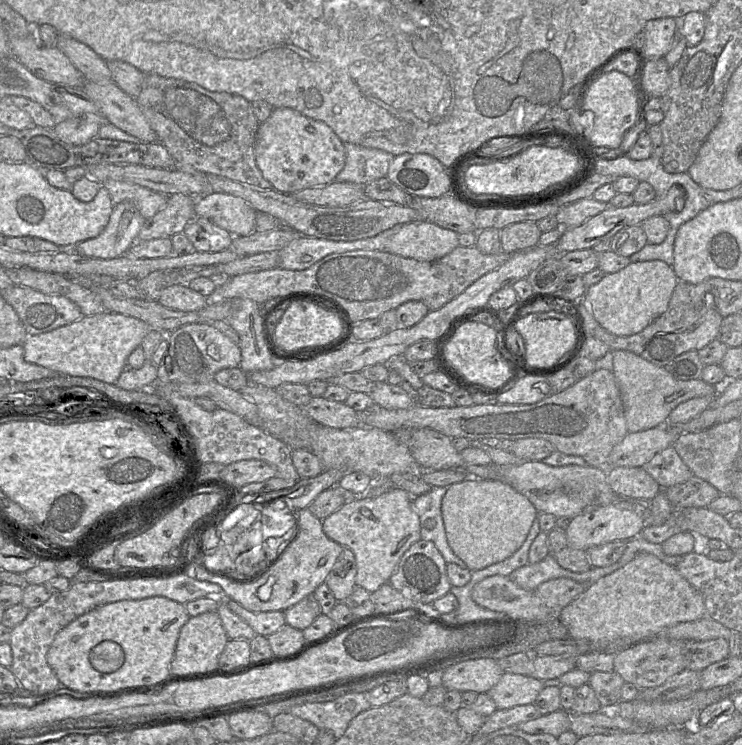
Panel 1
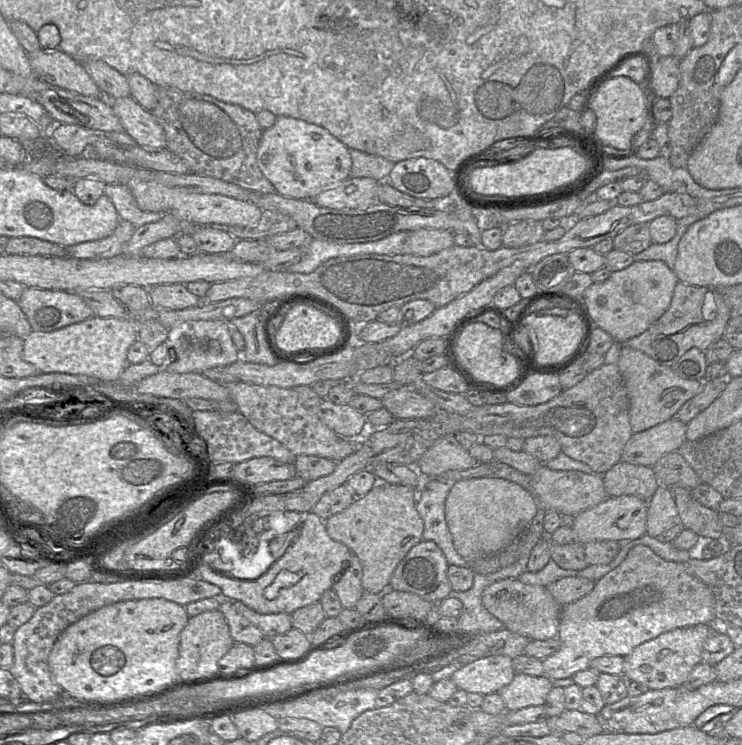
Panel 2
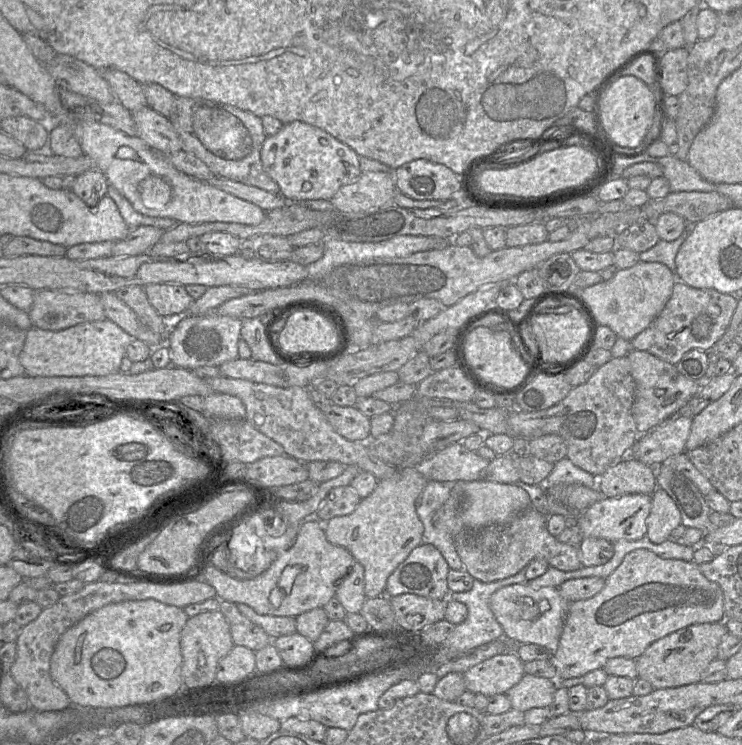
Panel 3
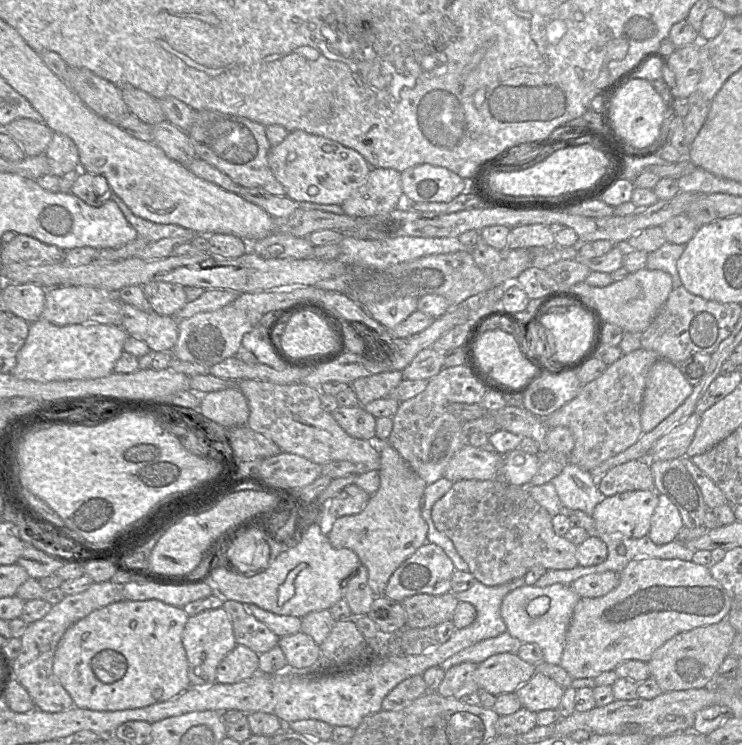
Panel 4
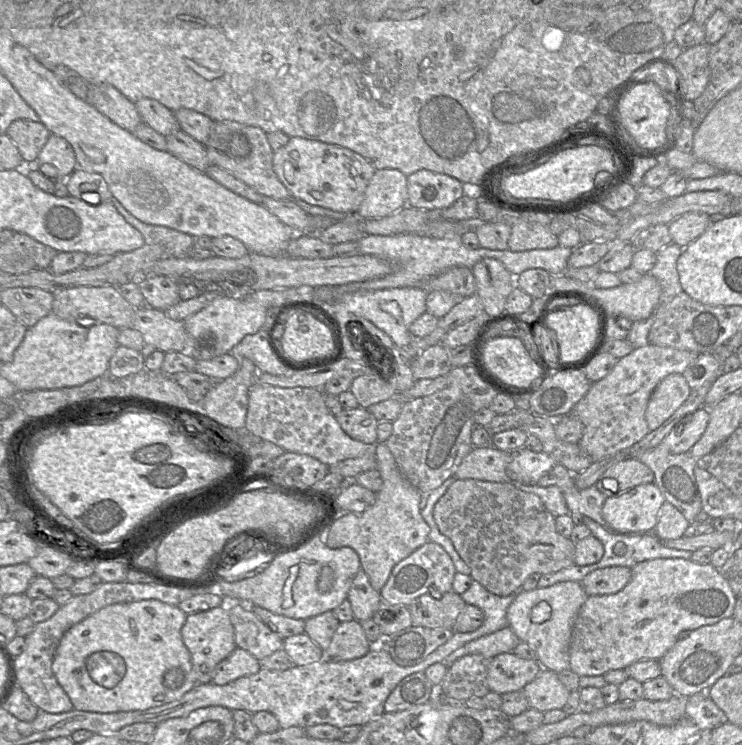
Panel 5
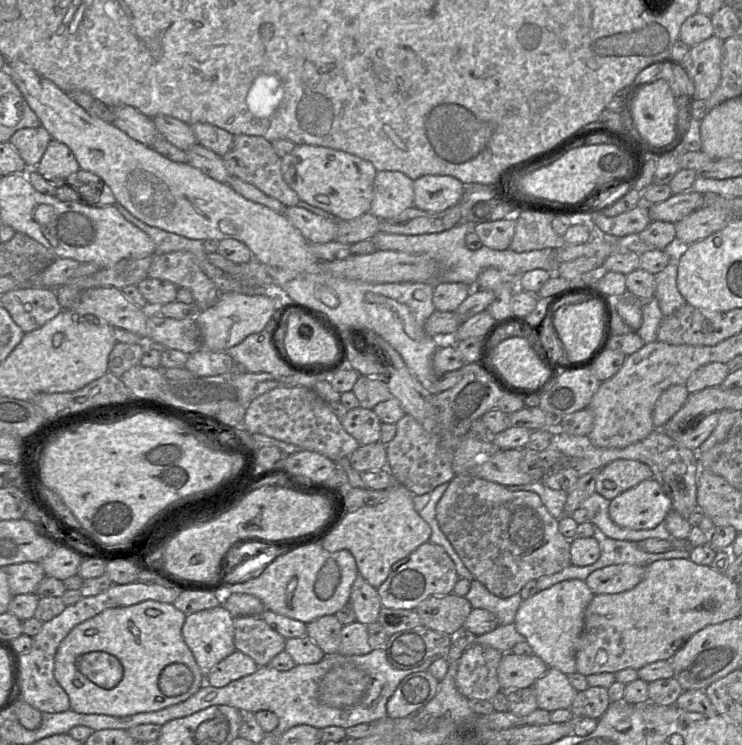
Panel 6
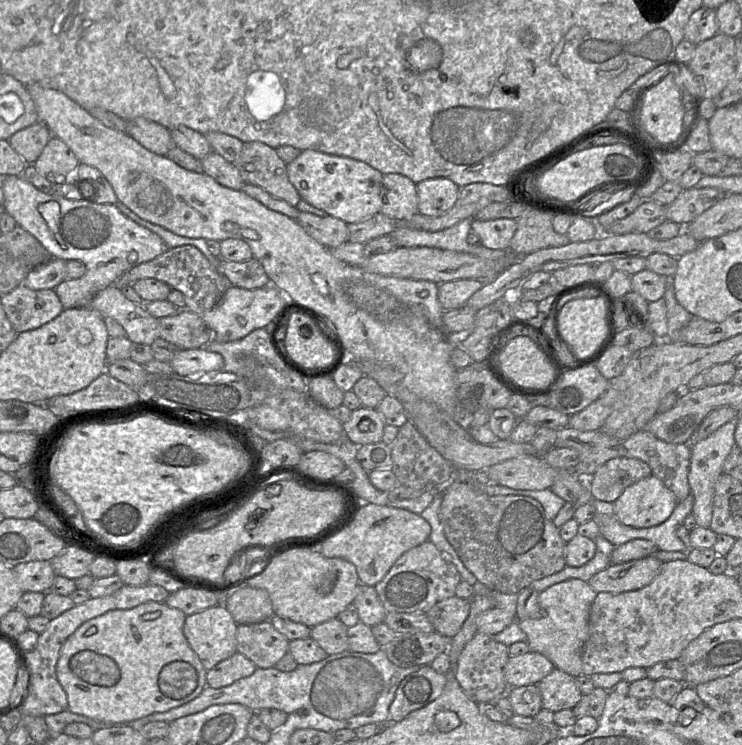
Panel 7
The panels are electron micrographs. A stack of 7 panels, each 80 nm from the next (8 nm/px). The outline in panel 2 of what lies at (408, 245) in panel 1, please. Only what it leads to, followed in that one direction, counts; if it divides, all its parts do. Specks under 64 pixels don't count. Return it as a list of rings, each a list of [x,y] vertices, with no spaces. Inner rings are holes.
[[[421,228],[408,232],[402,254],[429,256],[454,244],[454,233],[449,230]]]

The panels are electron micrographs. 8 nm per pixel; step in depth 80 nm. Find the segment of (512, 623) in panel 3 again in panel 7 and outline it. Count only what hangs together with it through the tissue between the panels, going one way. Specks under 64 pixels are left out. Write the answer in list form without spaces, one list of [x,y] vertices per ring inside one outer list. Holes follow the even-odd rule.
[[[569,579],[554,584],[540,592],[538,602],[545,611],[545,617],[539,619],[515,620],[527,636],[527,644],[530,651],[538,652],[548,658],[556,669],[559,669],[572,677],[582,674],[582,652],[588,639],[590,608],[597,596],[588,582],[580,579]]]

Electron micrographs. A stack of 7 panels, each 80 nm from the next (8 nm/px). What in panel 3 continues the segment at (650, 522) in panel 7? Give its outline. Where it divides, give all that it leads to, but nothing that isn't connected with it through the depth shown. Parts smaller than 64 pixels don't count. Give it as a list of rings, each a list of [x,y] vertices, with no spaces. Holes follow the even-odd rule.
[[[626,494],[615,497],[601,497],[581,513],[578,526],[584,538],[603,538],[612,543],[619,540],[639,540],[647,534],[647,517],[652,505],[651,495]]]

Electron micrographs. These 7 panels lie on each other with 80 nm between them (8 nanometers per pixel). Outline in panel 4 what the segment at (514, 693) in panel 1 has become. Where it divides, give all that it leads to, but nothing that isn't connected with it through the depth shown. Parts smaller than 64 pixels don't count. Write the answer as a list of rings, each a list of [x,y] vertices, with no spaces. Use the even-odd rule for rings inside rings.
[[[536,671],[515,693],[522,707],[537,713],[542,710],[557,710],[564,694],[564,688]]]

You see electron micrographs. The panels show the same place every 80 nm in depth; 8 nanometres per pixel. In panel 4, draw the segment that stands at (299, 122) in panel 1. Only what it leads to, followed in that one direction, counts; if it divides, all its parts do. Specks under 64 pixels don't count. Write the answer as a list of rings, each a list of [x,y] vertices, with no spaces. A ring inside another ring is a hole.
[[[294,130],[268,152],[268,163],[275,178],[283,185],[286,196],[297,203],[341,205],[350,194],[362,185],[371,171],[364,157],[339,142]]]

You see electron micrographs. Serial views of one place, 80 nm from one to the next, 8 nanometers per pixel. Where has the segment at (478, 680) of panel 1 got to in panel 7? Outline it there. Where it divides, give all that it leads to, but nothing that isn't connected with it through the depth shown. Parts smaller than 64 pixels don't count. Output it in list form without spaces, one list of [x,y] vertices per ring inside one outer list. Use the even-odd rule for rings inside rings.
[[[529,651],[509,657],[504,668],[504,677],[509,688],[538,685],[554,669],[553,663],[544,655]]]

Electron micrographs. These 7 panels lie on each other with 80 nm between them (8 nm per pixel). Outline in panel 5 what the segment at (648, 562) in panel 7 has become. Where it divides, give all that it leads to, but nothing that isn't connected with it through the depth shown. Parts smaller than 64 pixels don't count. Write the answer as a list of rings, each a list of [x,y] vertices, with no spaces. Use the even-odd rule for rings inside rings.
[[[610,566],[594,570],[579,583],[588,596],[615,594],[622,590],[631,579],[631,568]]]

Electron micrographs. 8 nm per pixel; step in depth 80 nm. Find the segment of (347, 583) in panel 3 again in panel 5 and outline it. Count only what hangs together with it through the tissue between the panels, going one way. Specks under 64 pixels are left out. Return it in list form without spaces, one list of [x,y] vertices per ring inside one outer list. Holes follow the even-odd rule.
[[[362,568],[352,580],[347,599],[351,604],[354,619],[358,621],[372,619],[382,600]]]

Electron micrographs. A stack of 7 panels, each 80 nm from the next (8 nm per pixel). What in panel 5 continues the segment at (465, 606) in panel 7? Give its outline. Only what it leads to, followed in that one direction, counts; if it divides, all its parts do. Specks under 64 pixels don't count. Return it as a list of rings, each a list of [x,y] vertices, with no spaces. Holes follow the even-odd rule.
[[[451,590],[442,596],[422,595],[413,600],[408,609],[412,626],[453,629],[465,606],[462,597]]]

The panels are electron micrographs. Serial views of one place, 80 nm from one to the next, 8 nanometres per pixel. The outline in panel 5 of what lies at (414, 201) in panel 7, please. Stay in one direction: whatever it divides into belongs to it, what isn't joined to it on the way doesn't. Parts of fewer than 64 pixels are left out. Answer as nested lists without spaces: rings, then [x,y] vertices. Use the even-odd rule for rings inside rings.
[[[397,169],[375,170],[357,214],[360,218],[380,218],[407,205],[407,177]]]

